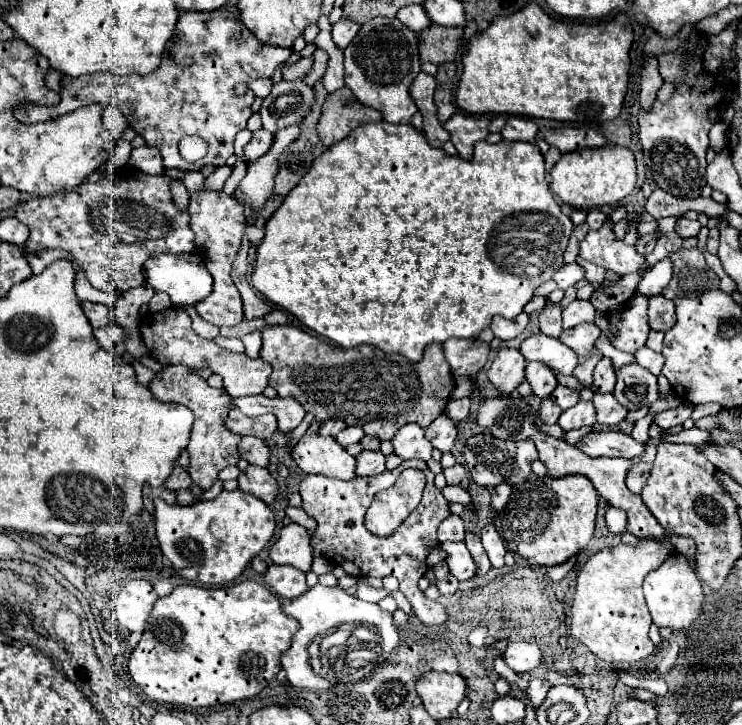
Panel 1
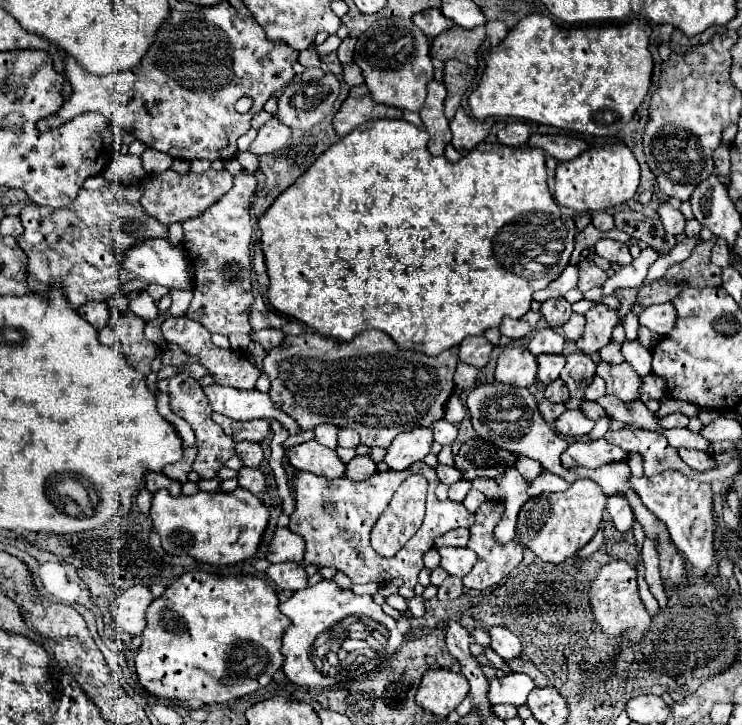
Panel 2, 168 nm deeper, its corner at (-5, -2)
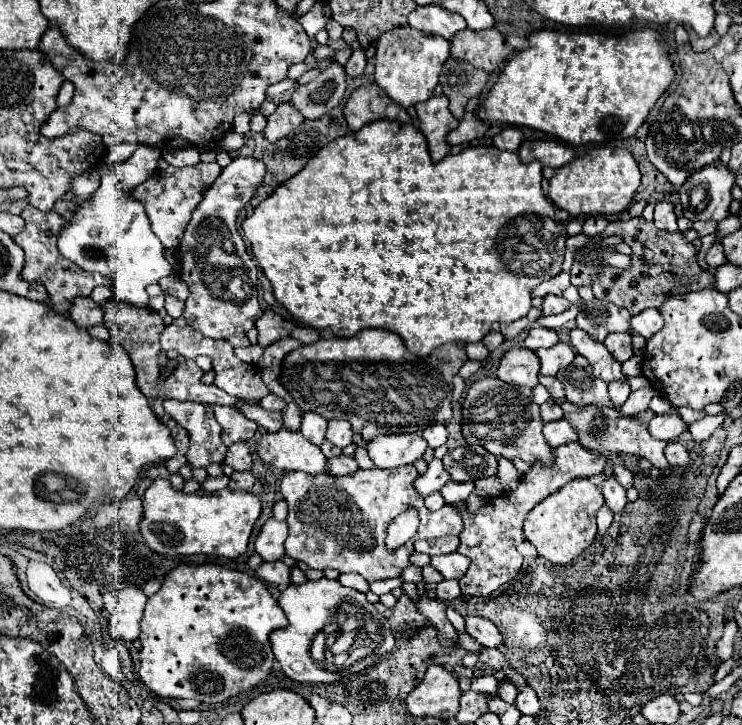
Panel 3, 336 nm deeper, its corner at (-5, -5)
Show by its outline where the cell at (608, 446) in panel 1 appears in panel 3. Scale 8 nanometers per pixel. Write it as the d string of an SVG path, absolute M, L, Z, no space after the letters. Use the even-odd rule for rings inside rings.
M578 442L564 444L564 446L556 448L554 466L546 468L546 466L540 466L540 464L532 464L530 472L522 478L522 482L518 484L518 488L514 492L498 496L498 498L494 498L494 502L488 500L476 514L466 514L464 502L456 504L462 512L462 518L464 518L464 532L460 534L458 552L466 554L472 560L470 570L464 574L464 578L460 578L462 594L464 596L488 596L498 586L510 582L520 572L520 566L524 564L524 560L522 563L522 556L523 558L539 556L535 546L528 542L524 535L522 536L522 524L524 524L526 514L538 502L542 502L546 496L560 490L570 480L586 478L586 476L602 472L606 468L608 460L610 460L608 456L592 452L584 446L580 446Z

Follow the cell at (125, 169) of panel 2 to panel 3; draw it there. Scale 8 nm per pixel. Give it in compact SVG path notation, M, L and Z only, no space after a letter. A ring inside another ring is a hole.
M138 146L138 150L124 162L120 164L104 164L102 166L102 184L100 190L94 194L94 198L86 200L80 208L80 212L76 214L74 222L70 222L62 234L58 236L58 248L60 252L72 260L74 264L78 264L80 268L88 270L88 272L100 272L100 274L110 274L112 284L114 284L114 292L120 300L136 306L138 298L146 298L148 304L148 294L146 294L146 286L150 284L158 284L160 278L170 274L170 264L162 258L162 244L156 238L156 234L150 228L148 216L144 212L144 206L136 200L130 198L130 190L134 186L138 186L140 182L144 182L154 170L156 170L156 160L158 160L160 152L152 150L148 146Z

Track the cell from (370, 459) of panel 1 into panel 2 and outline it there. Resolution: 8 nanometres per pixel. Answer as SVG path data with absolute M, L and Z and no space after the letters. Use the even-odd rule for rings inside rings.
M356 455L354 459L350 459L350 461L346 463L344 477L354 479L354 481L362 481L362 479L372 477L374 473L376 473L376 463L374 463L368 455L364 455L364 457Z

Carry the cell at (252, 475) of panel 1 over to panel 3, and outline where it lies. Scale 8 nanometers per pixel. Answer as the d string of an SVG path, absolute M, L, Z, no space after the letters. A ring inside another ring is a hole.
M234 472L230 476L230 484L228 488L232 490L250 490L254 486L254 476L252 472Z

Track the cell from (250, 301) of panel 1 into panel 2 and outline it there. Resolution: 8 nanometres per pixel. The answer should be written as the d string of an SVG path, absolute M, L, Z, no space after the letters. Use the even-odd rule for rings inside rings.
M254 293L256 301L252 305L252 313L250 313L250 325L254 331L260 331L260 329L282 329L290 319L278 311L274 311L270 307L270 303L260 295L260 293Z

